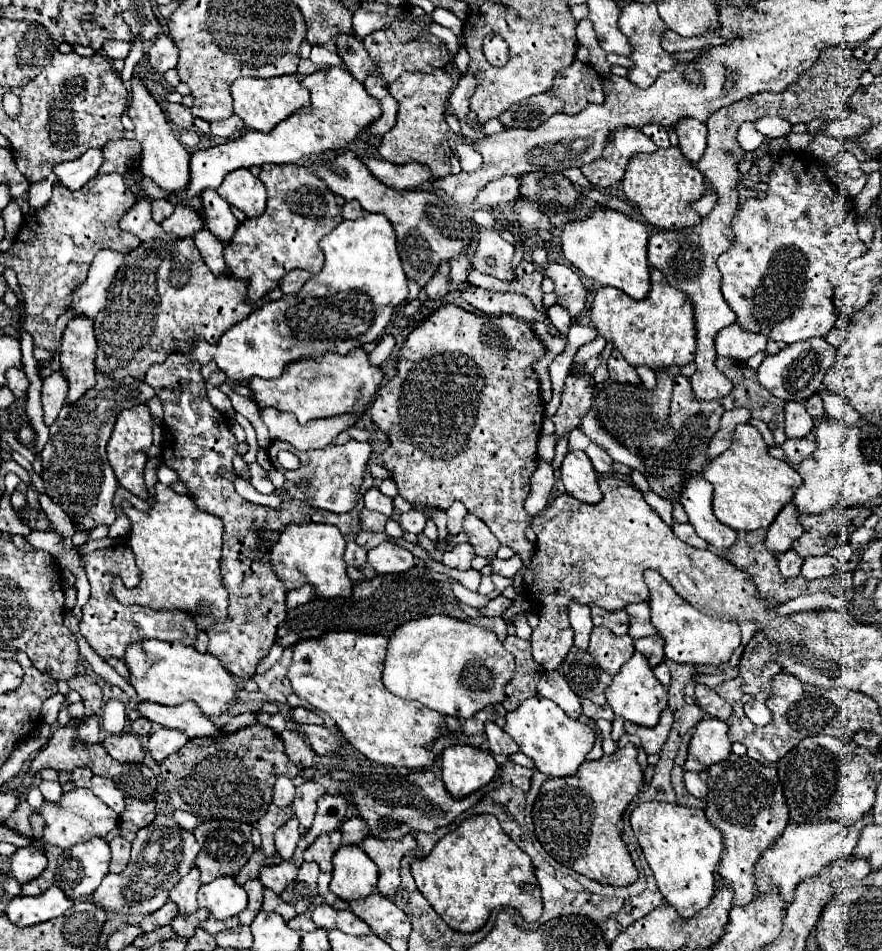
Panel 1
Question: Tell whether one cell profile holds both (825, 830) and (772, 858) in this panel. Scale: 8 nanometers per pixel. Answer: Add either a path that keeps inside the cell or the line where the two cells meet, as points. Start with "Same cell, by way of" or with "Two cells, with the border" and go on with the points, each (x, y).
Same cell, by way of (800, 848)

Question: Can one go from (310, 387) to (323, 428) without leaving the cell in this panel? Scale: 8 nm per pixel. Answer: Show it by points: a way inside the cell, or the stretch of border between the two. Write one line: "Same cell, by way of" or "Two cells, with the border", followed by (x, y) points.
Two cells, with the border (289, 412), (294, 413), (297, 421), (302, 424), (308, 423), (313, 419), (336, 417), (337, 415), (347, 413)

